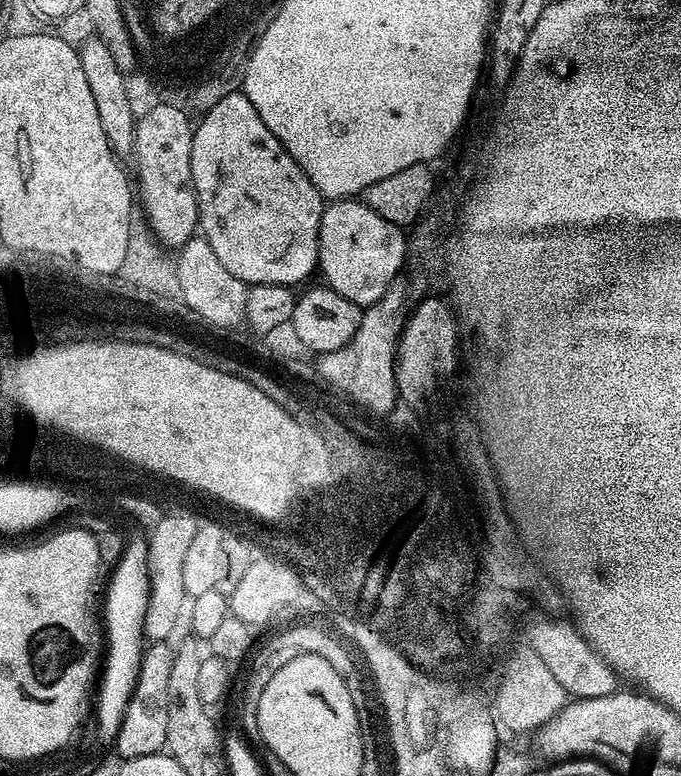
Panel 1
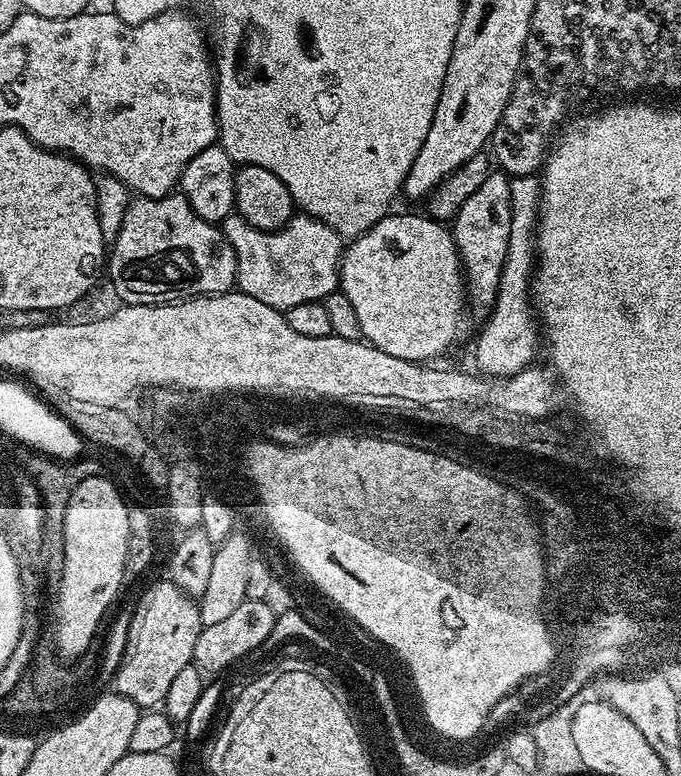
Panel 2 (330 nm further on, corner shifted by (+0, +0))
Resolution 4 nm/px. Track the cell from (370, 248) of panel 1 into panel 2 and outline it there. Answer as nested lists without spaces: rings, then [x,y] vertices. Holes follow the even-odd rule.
[[[400,212],[383,216],[377,224],[370,226],[361,236],[355,237],[345,247],[344,255],[340,261],[340,287],[339,291],[350,298],[350,303],[354,305],[354,310],[358,313],[358,322],[362,325],[364,340],[373,344],[378,350],[386,354],[394,354],[394,358],[403,360],[415,360],[417,362],[432,362],[435,356],[440,356],[456,339],[460,336],[460,331],[464,328],[464,304],[466,308],[466,272],[462,267],[462,257],[456,249],[456,243],[451,231],[441,221],[433,220],[427,214],[415,216],[412,212]]]

